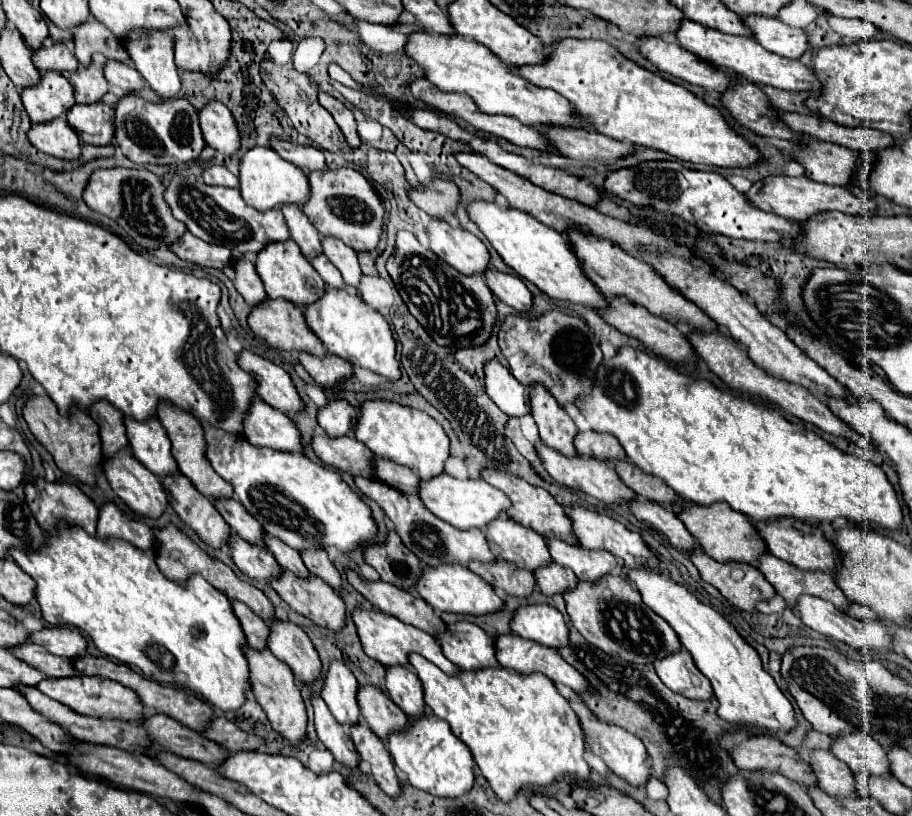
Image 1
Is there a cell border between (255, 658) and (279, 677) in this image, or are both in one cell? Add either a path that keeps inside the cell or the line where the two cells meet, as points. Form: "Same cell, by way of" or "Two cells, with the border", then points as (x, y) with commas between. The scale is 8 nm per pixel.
Same cell, by way of (273, 671)

